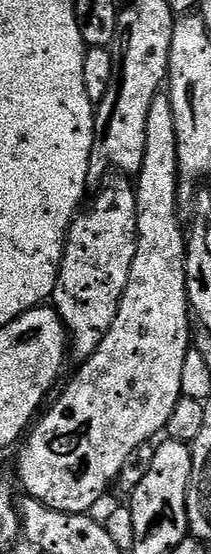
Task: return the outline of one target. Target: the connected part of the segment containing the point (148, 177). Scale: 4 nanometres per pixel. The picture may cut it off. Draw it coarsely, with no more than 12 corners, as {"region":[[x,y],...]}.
{"region":[[148,109],[116,321],[29,428],[25,494],[84,515],[165,432],[192,349],[176,117]]}

